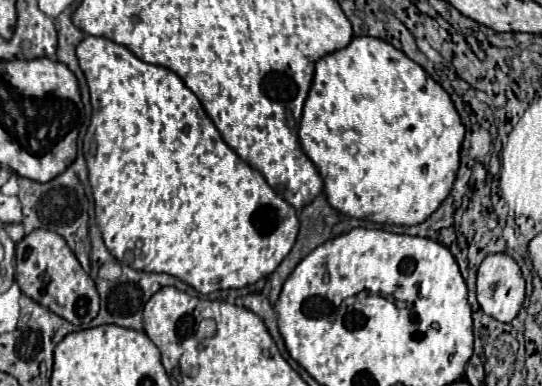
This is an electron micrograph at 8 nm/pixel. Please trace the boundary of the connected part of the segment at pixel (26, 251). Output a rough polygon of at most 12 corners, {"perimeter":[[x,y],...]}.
{"perimeter":[[36,229],[16,245],[22,293],[76,327],[100,311],[66,241]]}

